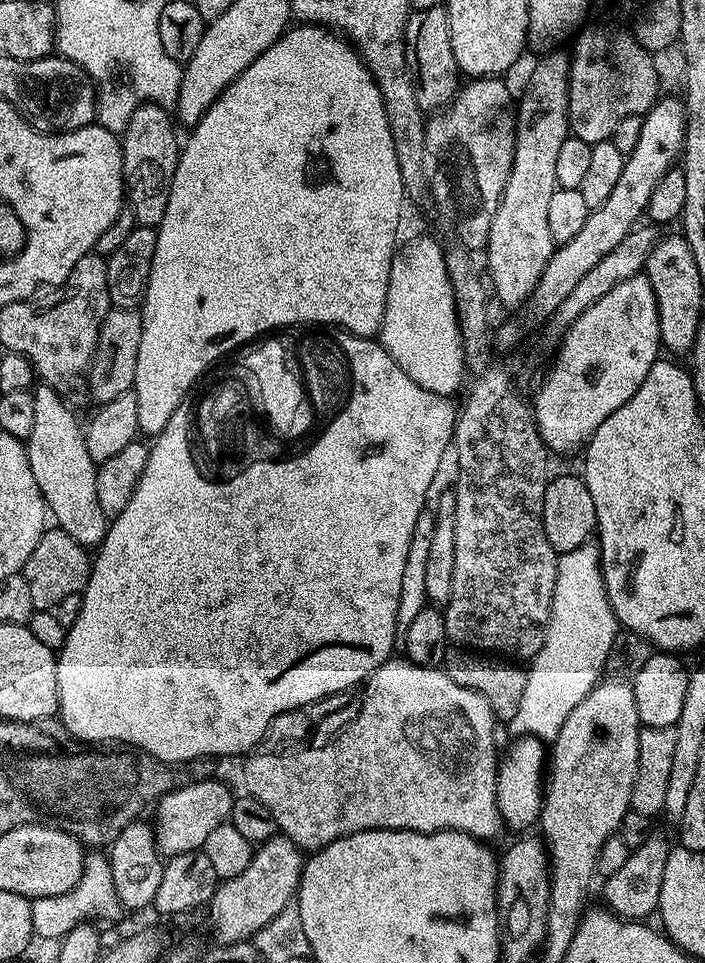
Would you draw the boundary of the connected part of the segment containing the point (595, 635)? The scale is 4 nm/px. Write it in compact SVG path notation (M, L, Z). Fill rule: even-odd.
M589 542L578 546L578 550L570 550L563 553L556 561L556 581L554 582L554 598L550 606L550 618L548 619L548 629L544 635L544 645L542 650L538 650L538 654L532 657L527 665L526 671L526 691L522 694L522 703L518 706L518 714L514 714L512 720L507 721L506 728L513 733L513 737L533 736L536 740L551 742L558 738L558 730L562 730L562 722L566 722L566 718L570 718L570 710L574 710L574 706L578 706L578 702L582 702L582 698L586 698L586 694L590 694L590 690L601 683L602 677L605 675L606 669L609 667L609 656L614 647L614 638L618 631L618 621L614 610L608 601L606 594L606 586L604 585L604 575L600 569L600 545L596 542Z

